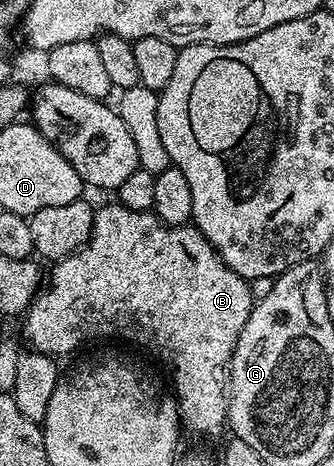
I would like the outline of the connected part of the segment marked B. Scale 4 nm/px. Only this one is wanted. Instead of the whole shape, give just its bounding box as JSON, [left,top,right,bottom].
[22,202,254,436]

